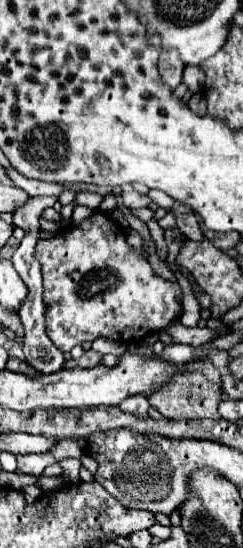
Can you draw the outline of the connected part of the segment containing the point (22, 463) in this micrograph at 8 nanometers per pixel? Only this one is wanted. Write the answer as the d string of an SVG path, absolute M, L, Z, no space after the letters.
M50 451L43 454L17 455L18 471L23 474L41 476L47 466L56 463Z

